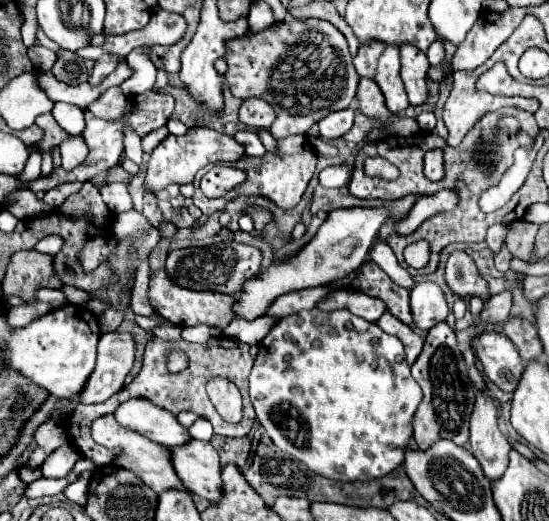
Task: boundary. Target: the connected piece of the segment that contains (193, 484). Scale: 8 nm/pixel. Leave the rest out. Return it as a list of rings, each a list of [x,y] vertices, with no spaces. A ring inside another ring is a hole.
[[[191,439],[187,447],[173,447],[171,459],[175,473],[183,485],[211,505],[217,505],[223,497],[223,479],[221,479],[221,461],[215,447],[207,441]]]

